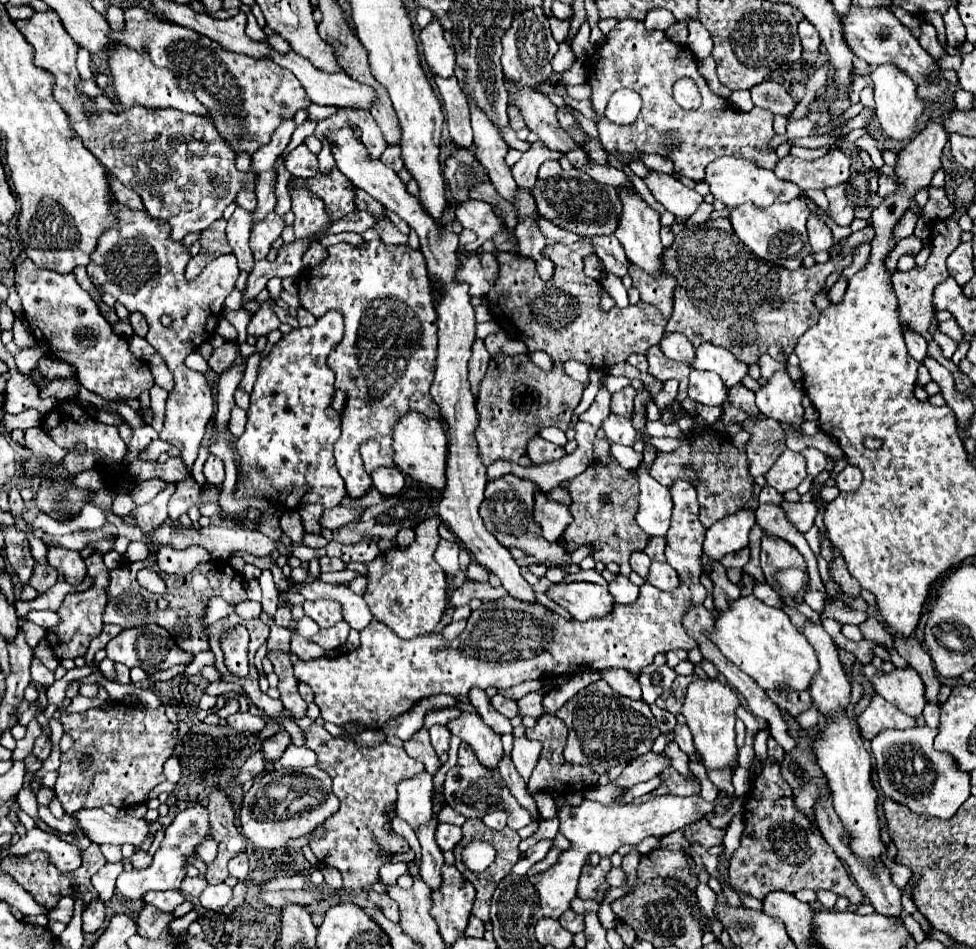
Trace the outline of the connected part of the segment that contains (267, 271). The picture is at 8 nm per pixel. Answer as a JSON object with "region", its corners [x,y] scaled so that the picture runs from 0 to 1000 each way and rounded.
{"region":[[[325,248],[310,252],[303,252],[298,257],[291,256],[285,264],[282,275],[262,276],[260,278],[260,287],[256,287],[254,297],[252,297],[252,308],[248,310],[248,325],[264,312],[264,308],[268,303],[273,303],[273,297],[277,293],[285,292],[287,294],[293,292],[303,292],[311,282],[309,277],[309,269],[319,255],[325,254]]]}

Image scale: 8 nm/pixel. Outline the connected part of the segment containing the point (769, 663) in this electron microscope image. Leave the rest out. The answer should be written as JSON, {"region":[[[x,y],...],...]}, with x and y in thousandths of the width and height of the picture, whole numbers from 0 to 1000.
{"region":[[[758,628],[746,634],[746,643],[732,647],[732,664],[723,670],[738,683],[738,687],[762,706],[783,727],[797,727],[809,723],[811,727],[826,727],[832,712],[838,708],[838,693],[828,674],[816,666],[809,651],[799,643],[783,636],[775,628]]]}

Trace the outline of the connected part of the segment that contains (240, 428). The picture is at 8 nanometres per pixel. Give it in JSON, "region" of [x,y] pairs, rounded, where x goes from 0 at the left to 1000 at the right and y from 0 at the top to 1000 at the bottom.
{"region":[[[244,428],[238,430],[238,436],[236,436],[236,455],[240,462],[246,462],[250,457],[250,449],[252,449],[252,434]]]}

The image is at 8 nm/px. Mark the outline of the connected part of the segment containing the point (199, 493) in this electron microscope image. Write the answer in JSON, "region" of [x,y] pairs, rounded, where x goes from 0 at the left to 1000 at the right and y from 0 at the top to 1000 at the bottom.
{"region":[[[193,504],[182,510],[180,521],[176,521],[172,529],[174,548],[182,548],[199,531],[211,531],[211,529],[223,529],[223,516],[215,512],[211,512],[211,516],[205,516],[205,510]]]}

